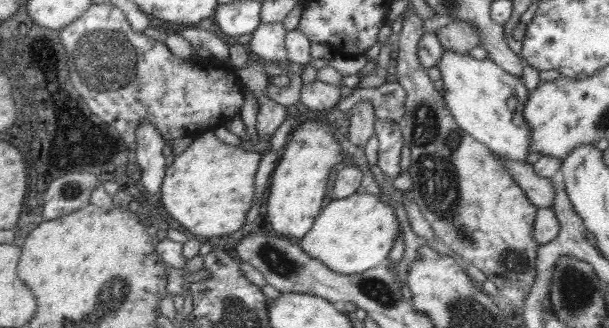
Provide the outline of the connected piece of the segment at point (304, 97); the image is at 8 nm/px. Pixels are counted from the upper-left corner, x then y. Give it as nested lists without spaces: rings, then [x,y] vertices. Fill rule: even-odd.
[[[319,79],[303,84],[300,88],[300,102],[307,109],[320,114],[337,107],[341,98],[341,91],[337,85],[330,85]]]

